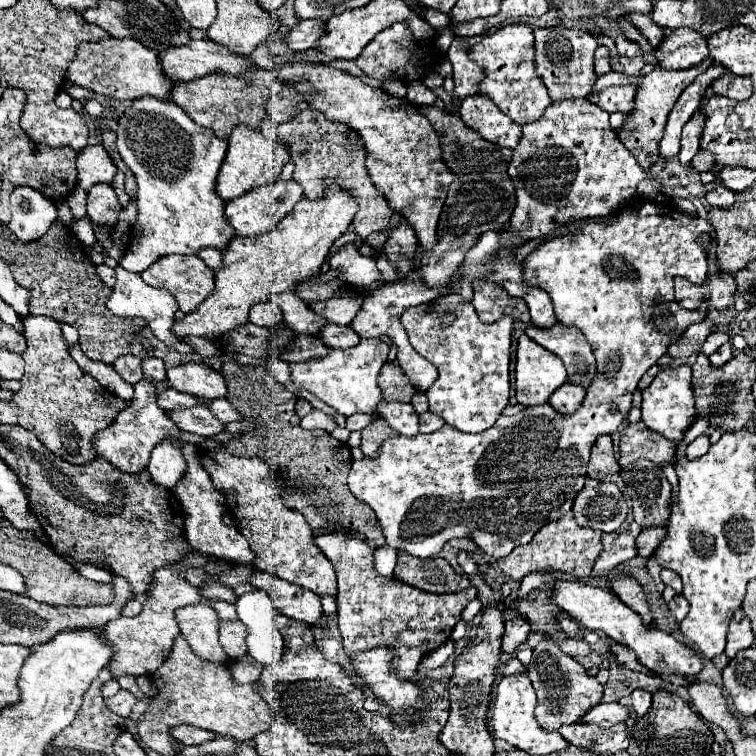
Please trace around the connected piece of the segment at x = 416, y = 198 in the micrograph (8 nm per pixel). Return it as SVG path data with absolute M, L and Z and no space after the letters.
M293 63L283 65L275 75L289 81L311 81L317 87L317 95L307 95L305 101L331 121L353 127L367 147L367 169L377 189L383 191L393 211L397 211L417 233L419 251L435 247L437 219L447 197L447 189L455 175L441 159L441 145L435 129L407 99L395 99L381 89L365 85L359 77L337 71L329 65L317 63Z

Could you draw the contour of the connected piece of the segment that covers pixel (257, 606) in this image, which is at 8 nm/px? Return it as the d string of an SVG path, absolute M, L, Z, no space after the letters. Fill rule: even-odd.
M251 591L235 601L239 619L247 625L249 655L263 665L277 663L283 655L283 639L275 629L275 607L267 593Z

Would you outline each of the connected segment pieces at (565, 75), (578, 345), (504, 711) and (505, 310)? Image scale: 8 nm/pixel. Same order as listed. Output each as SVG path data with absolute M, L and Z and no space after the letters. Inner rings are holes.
M565 27L535 29L535 61L539 75L553 101L587 97L597 81L593 71L593 53L599 47L589 31L573 31Z
M559 321L551 329L539 329L537 325L529 323L525 327L525 333L529 339L535 339L541 347L555 353L563 361L571 383L577 383L585 389L593 383L597 373L595 357L585 335L579 329L567 327Z
M521 673L521 675L515 675L515 677L503 677L501 683L497 685L497 691L495 691L495 703L493 703L493 709L491 709L491 719L489 719L489 725L493 729L493 735L497 739L503 739L507 743L511 743L513 747L529 753L529 755L549 755L553 751L561 751L561 749L567 749L569 743L561 737L559 731L543 731L533 715L533 709L535 709L535 691L531 687L531 679L529 679L529 673Z
M475 281L471 303L483 323L493 323L503 315L529 323L527 303L519 297L511 297L501 285L495 285L493 281Z

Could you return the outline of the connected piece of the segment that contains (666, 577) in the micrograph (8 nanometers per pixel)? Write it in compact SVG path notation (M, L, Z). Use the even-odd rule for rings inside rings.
M663 569L661 571L661 581L667 585L667 587L671 587L675 593L681 593L681 577L677 575L677 573L673 573L673 571L667 571L667 569Z

